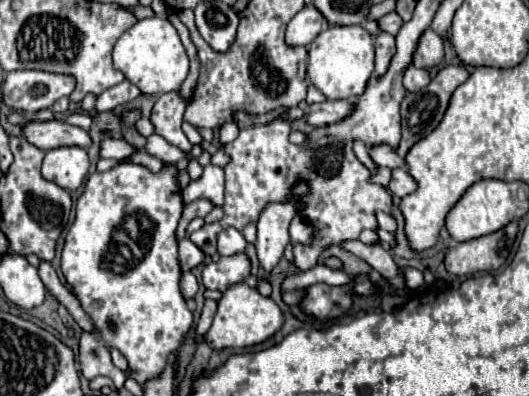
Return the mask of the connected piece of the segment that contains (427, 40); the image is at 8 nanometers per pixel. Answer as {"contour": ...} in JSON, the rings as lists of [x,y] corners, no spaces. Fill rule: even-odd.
{"contour":[[[428,28],[418,40],[418,46],[414,52],[414,66],[416,68],[432,68],[432,66],[440,64],[442,58],[444,58],[442,38]]]}

